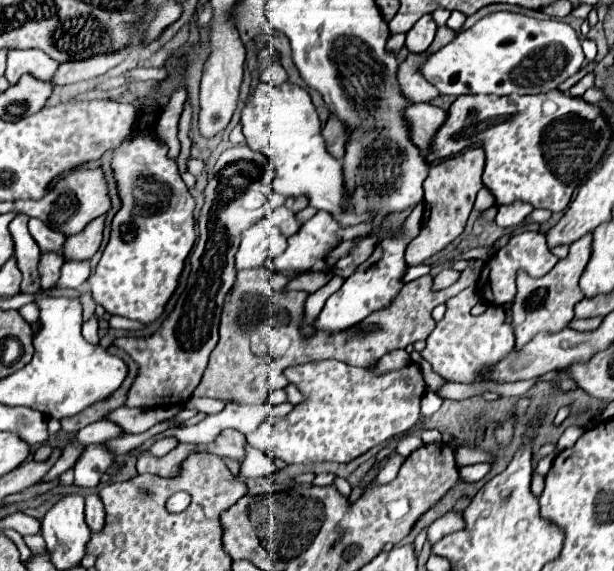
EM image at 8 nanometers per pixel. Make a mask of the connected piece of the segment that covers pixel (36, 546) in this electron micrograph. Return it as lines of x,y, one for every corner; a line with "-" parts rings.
41,533
24,536
23,539
33,554
43,553
46,550
46,544

